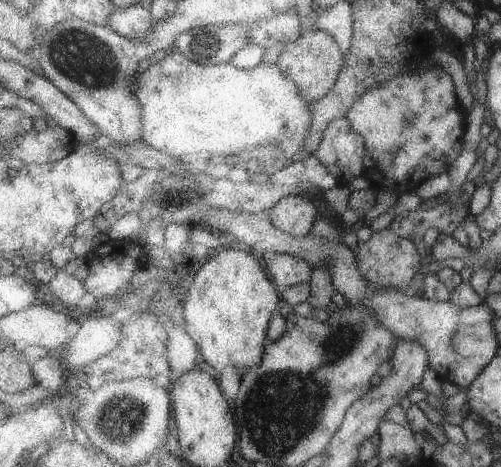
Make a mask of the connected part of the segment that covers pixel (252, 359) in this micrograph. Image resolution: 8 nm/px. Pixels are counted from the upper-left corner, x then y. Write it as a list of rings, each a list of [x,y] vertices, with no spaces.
[[[223,250],[221,254],[213,256],[199,272],[191,286],[189,298],[185,302],[186,329],[193,336],[193,340],[199,344],[200,354],[203,361],[221,372],[227,367],[237,369],[241,376],[258,364],[261,364],[264,350],[266,349],[265,338],[271,319],[277,313],[277,304],[281,292],[273,286],[273,282],[267,278],[263,266],[259,264],[257,256],[253,252],[239,252],[239,250]]]

